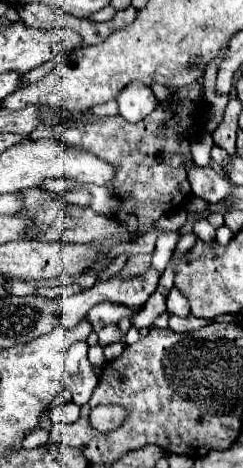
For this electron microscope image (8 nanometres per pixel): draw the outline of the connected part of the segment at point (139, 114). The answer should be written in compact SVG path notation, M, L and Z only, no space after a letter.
M133 81L125 85L125 89L121 89L121 93L117 95L117 103L119 103L119 115L123 119L127 119L129 123L139 123L155 109L157 99L151 87Z

